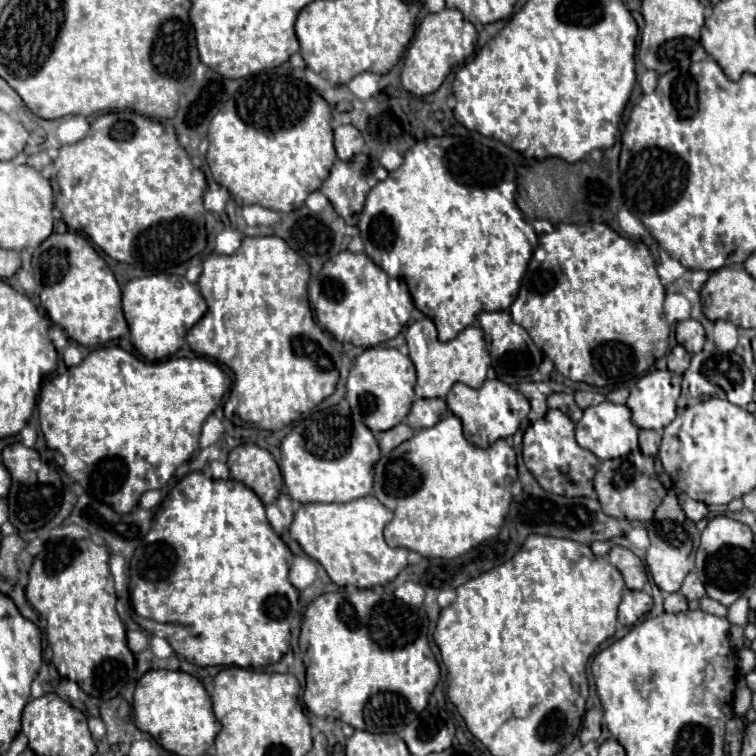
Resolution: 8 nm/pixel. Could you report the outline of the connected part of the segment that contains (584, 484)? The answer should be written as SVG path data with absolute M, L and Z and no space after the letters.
M548 410L544 418L528 426L528 430L524 432L522 458L526 468L546 492L566 498L586 498L594 494L592 480L600 460L590 450L578 446L574 438L574 422L560 410Z

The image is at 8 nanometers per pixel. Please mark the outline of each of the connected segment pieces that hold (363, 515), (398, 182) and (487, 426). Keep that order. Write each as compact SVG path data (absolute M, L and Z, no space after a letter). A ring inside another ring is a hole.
M364 496L346 504L302 504L294 514L294 524L290 526L290 536L300 544L300 548L314 560L322 564L326 574L338 586L356 586L356 588L372 588L376 584L386 586L392 582L404 568L408 550L406 548L390 548L384 542L382 530L392 520L392 514L386 506L378 502L374 496Z
M450 136L416 142L404 154L404 164L368 192L358 230L364 252L374 264L386 270L388 276L402 278L408 284L416 308L436 324L440 342L456 338L484 310L508 310L538 246L538 234L516 206L514 164L474 138L470 138L470 146L462 146Z
M498 378L486 380L482 384L482 388L478 388L478 390L470 388L466 384L454 384L454 388L450 390L450 394L446 398L446 404L448 404L450 412L462 420L466 440L470 440L478 448L488 448L496 440L512 436L520 428L520 422L530 412L530 402L517 389L504 384Z

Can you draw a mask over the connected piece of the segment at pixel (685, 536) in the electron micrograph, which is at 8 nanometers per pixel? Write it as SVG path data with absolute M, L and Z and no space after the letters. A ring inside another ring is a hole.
M674 490L668 492L664 502L658 506L654 518L646 522L648 534L650 534L650 548L646 552L646 566L650 570L650 576L654 572L654 582L664 592L678 592L686 574L694 570L694 556L700 544L700 532L696 530L696 524L684 516Z

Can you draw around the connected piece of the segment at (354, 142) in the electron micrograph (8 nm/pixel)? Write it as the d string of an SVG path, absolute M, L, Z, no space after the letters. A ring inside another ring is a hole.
M336 126L334 128L334 148L340 160L352 160L364 148L364 138L354 126Z

